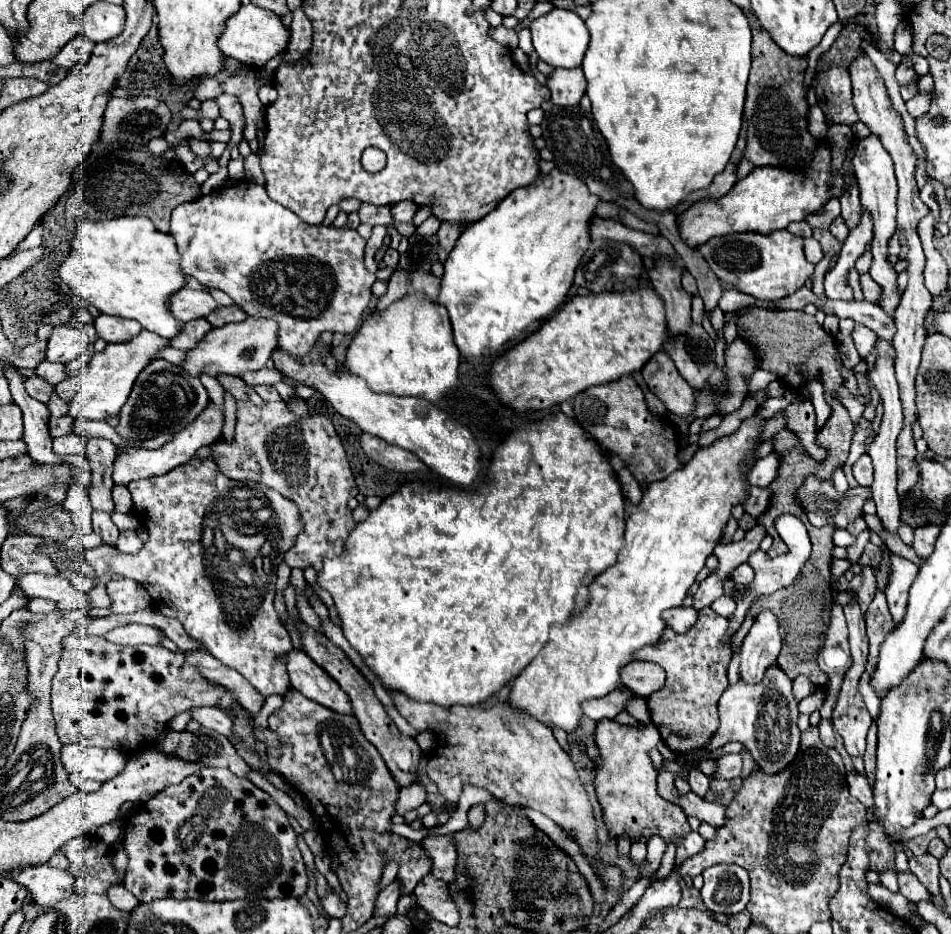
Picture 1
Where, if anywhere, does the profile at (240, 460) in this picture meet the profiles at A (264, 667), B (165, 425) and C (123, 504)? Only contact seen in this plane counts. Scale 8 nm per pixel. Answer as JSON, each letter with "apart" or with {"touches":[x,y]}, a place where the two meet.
{"A":{"touches":[291,501]},"B":"apart","C":"apart"}

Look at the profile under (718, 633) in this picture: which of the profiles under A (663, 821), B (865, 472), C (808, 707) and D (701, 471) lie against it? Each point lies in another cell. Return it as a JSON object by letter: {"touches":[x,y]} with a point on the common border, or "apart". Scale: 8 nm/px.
{"A":{"touches":[658,731]},"B":"apart","C":"apart","D":{"touches":[650,645]}}

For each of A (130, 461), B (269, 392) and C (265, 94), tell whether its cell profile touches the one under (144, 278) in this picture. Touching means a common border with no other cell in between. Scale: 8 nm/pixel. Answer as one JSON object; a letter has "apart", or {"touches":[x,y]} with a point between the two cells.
{"A":"apart","B":"apart","C":"apart"}

